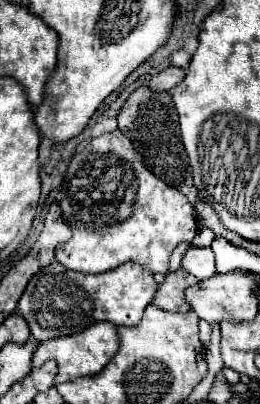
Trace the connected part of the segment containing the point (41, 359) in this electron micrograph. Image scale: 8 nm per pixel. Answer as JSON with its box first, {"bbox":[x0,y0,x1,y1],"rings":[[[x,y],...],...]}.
{"bbox":[32,322,120,384],"rings":[[[98,322],[98,324],[86,328],[80,334],[42,342],[38,346],[38,350],[34,352],[32,368],[40,368],[46,360],[56,360],[58,362],[56,384],[62,384],[62,382],[68,382],[68,380],[74,380],[74,378],[80,378],[80,376],[94,376],[110,362],[110,358],[114,358],[114,354],[118,352],[118,346],[120,346],[120,342],[118,342],[116,326],[110,326],[108,322]]]}

